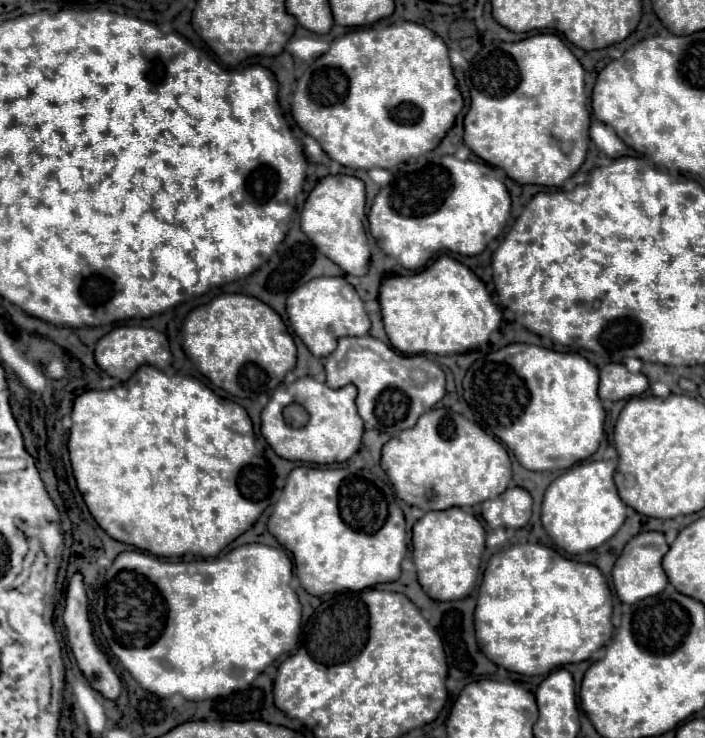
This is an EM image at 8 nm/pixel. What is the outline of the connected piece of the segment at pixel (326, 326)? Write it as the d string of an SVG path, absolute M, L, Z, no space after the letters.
M342 276L312 278L296 288L286 300L286 314L294 334L316 358L326 358L330 352L334 352L340 336L364 336L370 330L364 302Z

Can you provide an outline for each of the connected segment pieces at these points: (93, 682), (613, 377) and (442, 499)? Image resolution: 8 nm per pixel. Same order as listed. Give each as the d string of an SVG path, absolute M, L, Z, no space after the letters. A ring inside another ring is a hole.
M74 574L74 578L68 584L66 606L64 606L64 626L66 626L66 638L68 638L68 644L70 644L72 654L76 658L76 664L82 670L88 684L96 692L100 692L104 698L116 700L120 696L122 684L120 684L120 678L116 676L116 672L112 670L112 666L108 664L108 658L104 656L104 652L100 652L100 648L96 646L96 642L92 638L92 626L90 626L90 620L88 620L88 600L86 600L84 582L82 582L80 574Z
M606 364L600 370L598 394L602 400L624 400L640 396L648 390L648 378L644 374L630 374L624 364Z
M434 408L420 416L418 424L398 436L390 438L382 448L380 464L388 474L392 486L400 500L410 506L418 506L422 510L448 510L454 506L474 506L490 498L498 498L512 478L512 462L506 448L486 434L478 424L466 420L464 416L448 410L448 408Z

